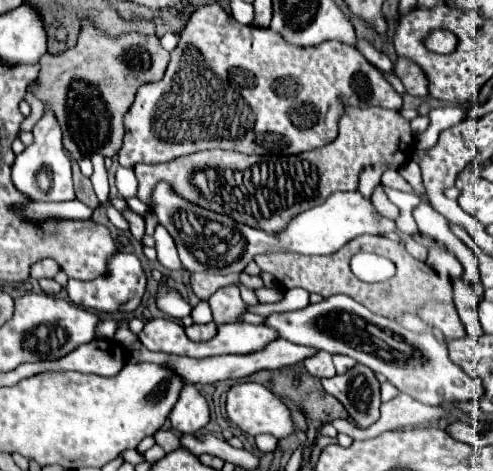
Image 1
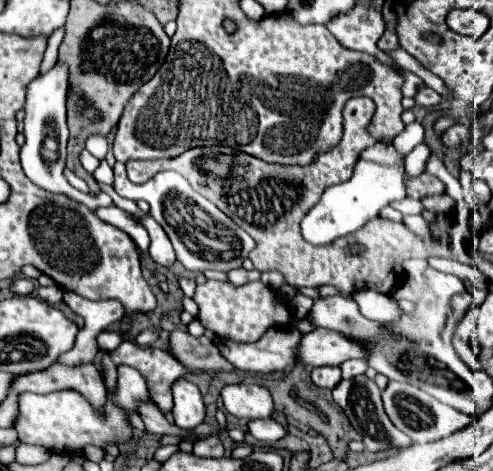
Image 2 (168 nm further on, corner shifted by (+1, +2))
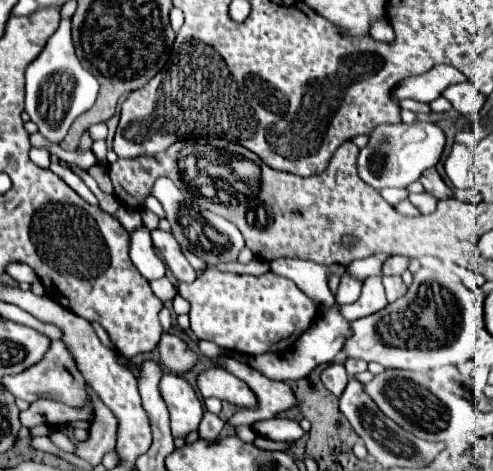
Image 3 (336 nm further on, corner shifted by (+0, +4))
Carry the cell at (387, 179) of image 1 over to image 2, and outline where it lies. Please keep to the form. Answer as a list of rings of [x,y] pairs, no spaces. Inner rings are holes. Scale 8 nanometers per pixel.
[[[406,174],[404,176],[404,184],[406,184],[406,194],[410,198],[416,198],[416,200],[446,192],[446,186],[438,178],[430,176],[430,174],[420,174],[420,176]]]

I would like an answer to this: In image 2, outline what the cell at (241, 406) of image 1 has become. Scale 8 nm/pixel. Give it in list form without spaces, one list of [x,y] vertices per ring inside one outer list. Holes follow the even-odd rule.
[[[230,384],[222,388],[224,408],[244,420],[266,420],[272,418],[274,402],[272,394],[264,386],[256,384]]]

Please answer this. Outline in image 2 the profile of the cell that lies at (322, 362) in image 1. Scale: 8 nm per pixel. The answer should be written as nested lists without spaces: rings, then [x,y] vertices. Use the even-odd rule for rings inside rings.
[[[320,366],[320,368],[312,368],[312,382],[316,386],[322,388],[330,388],[336,386],[336,382],[340,382],[340,368],[338,366]]]

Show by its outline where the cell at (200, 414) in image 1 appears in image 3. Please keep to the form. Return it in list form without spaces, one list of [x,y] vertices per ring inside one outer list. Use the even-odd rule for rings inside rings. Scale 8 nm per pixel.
[[[169,372],[161,378],[159,392],[171,416],[173,436],[185,438],[189,432],[199,428],[199,422],[203,416],[203,404],[199,402],[195,390],[187,380]]]

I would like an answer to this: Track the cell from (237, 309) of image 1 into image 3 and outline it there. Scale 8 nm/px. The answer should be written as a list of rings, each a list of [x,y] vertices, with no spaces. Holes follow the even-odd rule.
[[[207,268],[195,282],[179,282],[177,294],[191,304],[191,330],[199,340],[211,340],[229,352],[249,356],[289,352],[295,340],[313,324],[317,316],[317,304],[301,292],[293,280],[273,272],[247,276]]]

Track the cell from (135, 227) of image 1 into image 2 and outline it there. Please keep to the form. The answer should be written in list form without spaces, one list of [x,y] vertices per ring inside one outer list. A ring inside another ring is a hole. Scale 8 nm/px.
[[[104,159],[99,167],[93,173],[94,178],[100,183],[107,183],[110,186],[114,184],[114,173],[112,167]]]

